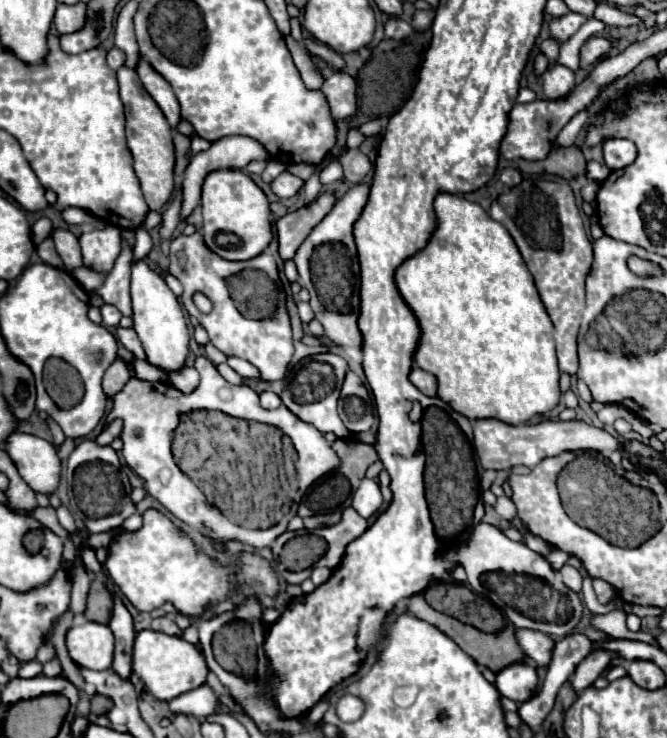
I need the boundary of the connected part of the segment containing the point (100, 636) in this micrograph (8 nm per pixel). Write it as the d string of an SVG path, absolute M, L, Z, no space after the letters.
M86 620L66 634L66 648L70 658L90 670L108 670L112 666L114 636L106 624Z

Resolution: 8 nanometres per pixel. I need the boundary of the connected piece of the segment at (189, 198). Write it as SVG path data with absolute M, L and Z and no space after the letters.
M226 136L226 138L220 138L218 142L212 142L212 146L206 152L196 154L190 160L190 164L186 168L186 174L184 174L184 180L182 180L182 188L184 188L182 220L198 206L198 202L200 202L200 188L202 188L202 182L204 182L208 172L220 170L220 168L244 168L252 160L270 160L270 156L266 154L266 148L260 142L254 142L254 138L246 138L246 136Z

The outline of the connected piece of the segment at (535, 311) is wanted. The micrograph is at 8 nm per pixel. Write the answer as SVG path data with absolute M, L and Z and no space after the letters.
M440 192L434 200L434 212L436 228L428 244L406 258L394 274L402 300L420 324L414 364L434 374L438 380L438 398L472 422L496 418L504 424L520 424L552 410L560 400L552 322L512 236L480 204L458 194Z

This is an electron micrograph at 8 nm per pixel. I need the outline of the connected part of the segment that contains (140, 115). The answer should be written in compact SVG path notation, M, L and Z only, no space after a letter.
M122 66L118 72L118 86L120 86L120 98L124 102L124 114L126 114L126 140L128 148L134 158L134 172L140 180L140 188L144 194L144 200L148 202L150 210L162 210L174 190L174 146L172 146L172 130L158 108L158 104L152 100L152 96L144 90L136 70Z

